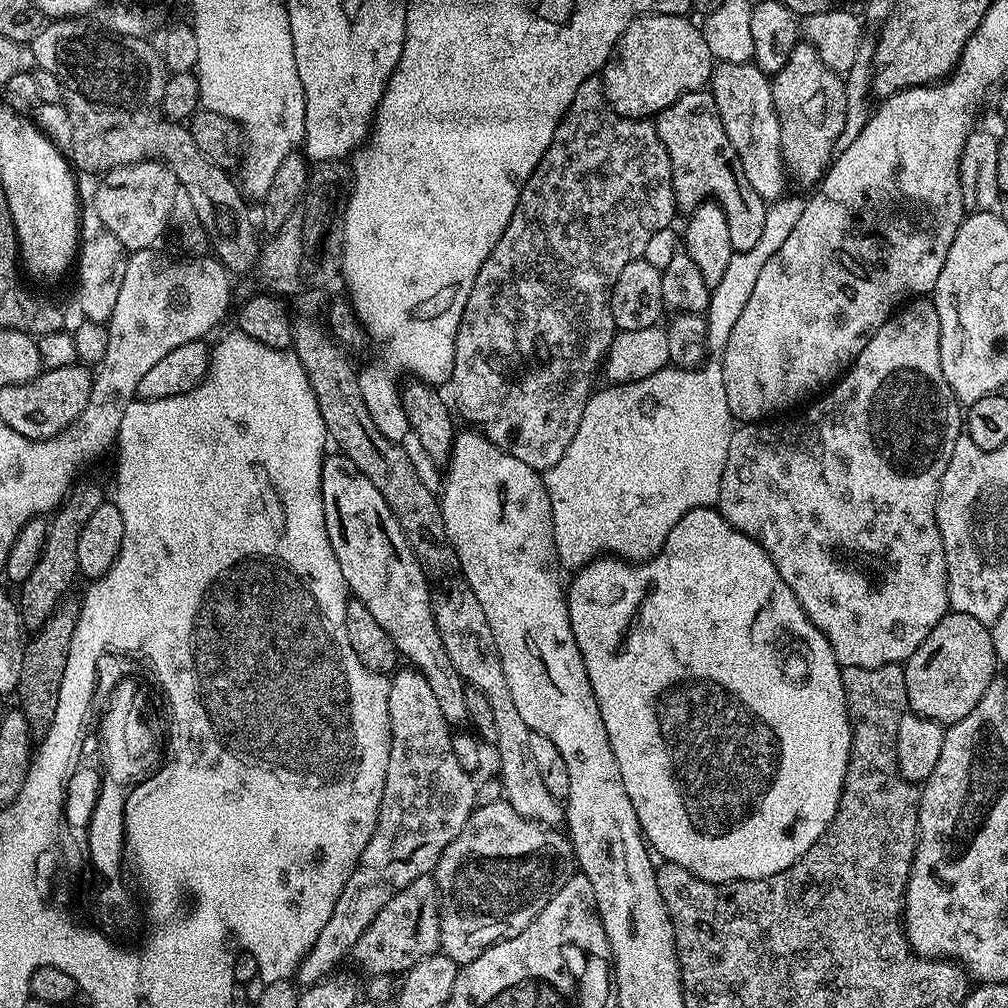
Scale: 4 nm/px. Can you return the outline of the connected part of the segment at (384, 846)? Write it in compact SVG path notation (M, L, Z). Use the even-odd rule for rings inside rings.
M404 666L391 677L388 709L390 710L392 745L376 829L366 850L362 852L359 864L350 874L346 886L337 895L334 902L334 914L330 914L330 922L320 926L320 933L314 946L307 952L304 961L296 970L294 980L300 986L317 984L331 973L328 971L335 964L342 963L344 959L347 961L358 938L366 934L370 922L374 922L378 912L396 894L406 890L406 886L410 886L414 878L422 878L435 873L436 863L442 858L446 846L450 846L450 842L454 842L454 838L462 834L470 814L478 806L476 784L472 781L473 773L467 772L462 762L458 762L452 745L453 729L446 722L446 718L442 718L438 698L434 698L434 693L421 672L417 672L411 666Z

